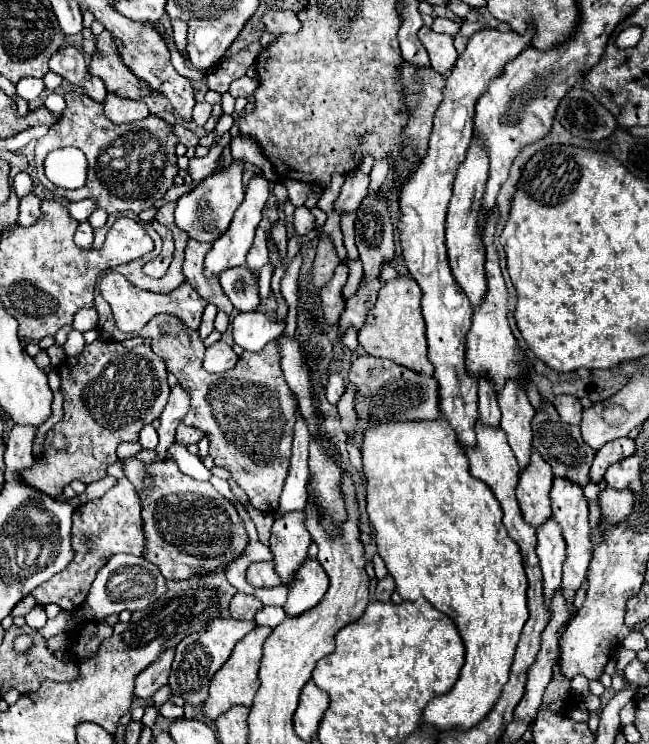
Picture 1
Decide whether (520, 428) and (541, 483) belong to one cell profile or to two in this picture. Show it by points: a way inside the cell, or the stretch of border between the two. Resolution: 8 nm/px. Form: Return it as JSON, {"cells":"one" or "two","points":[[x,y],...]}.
{"cells":"two","points":[[520,471],[523,471],[528,466],[528,463],[530,462],[530,455],[532,449]]}

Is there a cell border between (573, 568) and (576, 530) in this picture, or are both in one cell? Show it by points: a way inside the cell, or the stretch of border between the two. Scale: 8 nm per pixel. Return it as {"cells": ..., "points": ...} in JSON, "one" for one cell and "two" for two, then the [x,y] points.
{"cells":"one","points":[[578,549]]}

